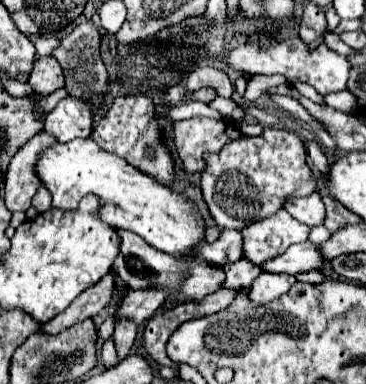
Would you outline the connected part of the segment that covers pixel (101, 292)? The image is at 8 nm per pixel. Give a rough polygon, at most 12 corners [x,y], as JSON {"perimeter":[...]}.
{"perimeter":[[110,270],[82,292],[54,320],[42,324],[58,334],[96,316],[114,294],[116,274]]}

